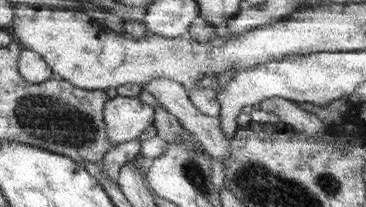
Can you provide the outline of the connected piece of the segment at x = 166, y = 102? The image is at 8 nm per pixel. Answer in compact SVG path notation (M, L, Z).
M156 78L156 80L148 82L142 89L151 91L155 96L155 100L159 102L163 108L169 110L171 114L174 114L181 121L181 124L200 142L200 146L213 158L217 158L217 160L223 163L223 160L226 160L226 158L230 156L232 140L227 138L227 135L224 133L220 116L209 116L201 112L190 99L189 86L181 84L176 80L171 80L170 78Z

